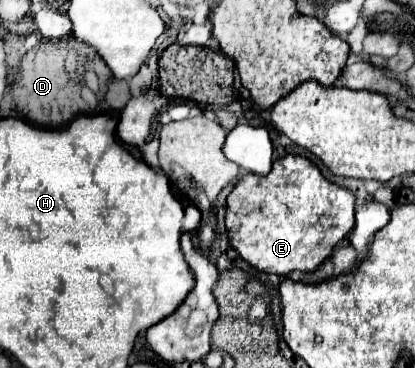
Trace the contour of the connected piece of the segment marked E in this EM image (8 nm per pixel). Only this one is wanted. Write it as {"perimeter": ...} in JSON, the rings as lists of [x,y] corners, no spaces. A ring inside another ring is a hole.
{"perimeter":[[[300,155],[274,161],[268,175],[244,175],[226,205],[230,245],[258,271],[274,275],[314,271],[354,227],[354,195],[326,181],[314,163]]]}

